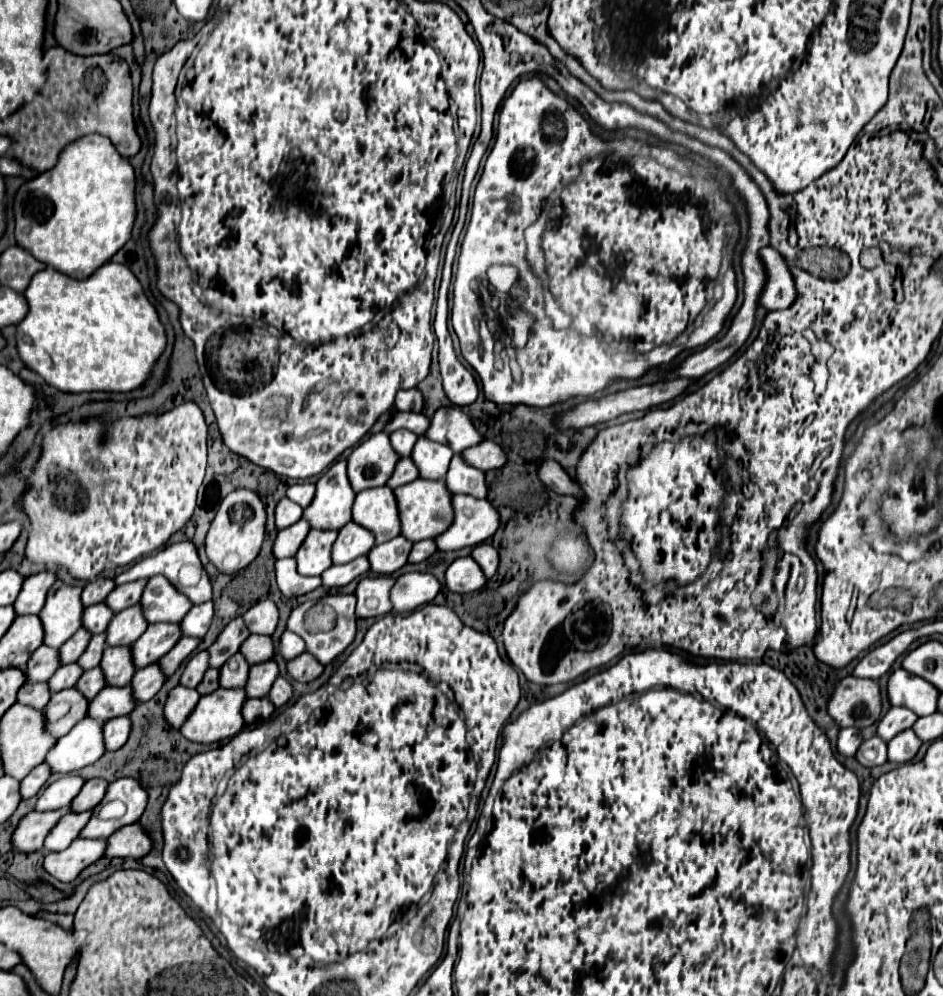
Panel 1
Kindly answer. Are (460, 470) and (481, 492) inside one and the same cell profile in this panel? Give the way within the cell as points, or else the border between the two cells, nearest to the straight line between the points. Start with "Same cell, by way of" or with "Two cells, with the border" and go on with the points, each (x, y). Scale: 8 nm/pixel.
Same cell, by way of (480, 482)

